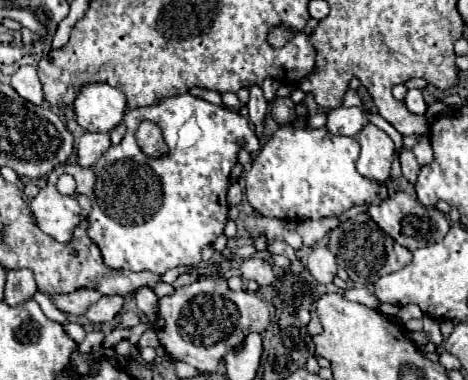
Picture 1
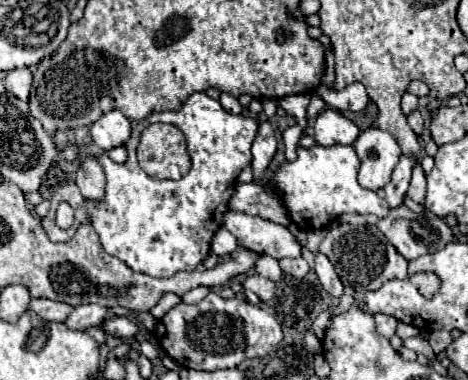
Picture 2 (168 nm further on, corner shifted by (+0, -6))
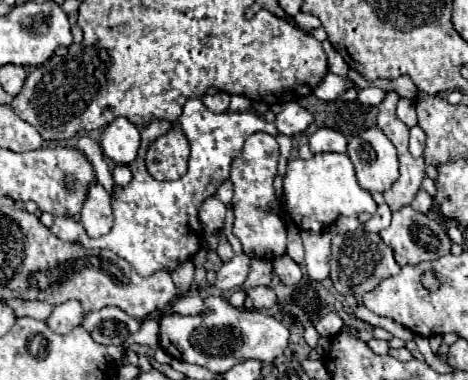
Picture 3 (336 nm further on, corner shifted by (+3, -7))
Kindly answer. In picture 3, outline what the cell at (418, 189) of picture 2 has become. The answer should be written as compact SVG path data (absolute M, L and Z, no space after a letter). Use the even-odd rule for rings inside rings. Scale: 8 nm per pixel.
M420 189L418 193L416 193L416 197L414 197L414 201L410 203L410 207L414 209L414 211L420 211L420 213L428 213L428 209L432 207L432 197L424 191L424 189Z

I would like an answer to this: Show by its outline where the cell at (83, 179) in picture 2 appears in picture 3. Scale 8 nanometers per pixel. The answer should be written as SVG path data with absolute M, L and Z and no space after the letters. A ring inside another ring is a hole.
M92 183L88 189L88 199L82 205L80 221L90 237L102 237L112 227L112 207L110 195L100 183Z

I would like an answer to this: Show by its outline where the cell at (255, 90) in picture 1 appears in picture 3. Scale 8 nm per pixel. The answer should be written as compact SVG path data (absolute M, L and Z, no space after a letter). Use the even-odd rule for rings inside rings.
M254 133L246 139L240 157L232 163L230 179L234 183L234 235L242 243L242 251L248 257L260 257L272 261L286 253L286 223L282 217L268 213L268 207L278 199L274 195L272 179L278 173L278 143L268 133Z

